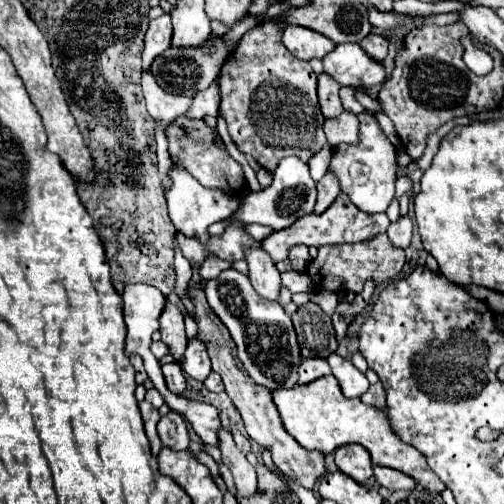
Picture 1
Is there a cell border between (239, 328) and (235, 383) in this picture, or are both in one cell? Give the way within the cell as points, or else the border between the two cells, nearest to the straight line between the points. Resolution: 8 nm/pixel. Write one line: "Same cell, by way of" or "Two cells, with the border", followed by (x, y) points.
Two cells, with the border (216, 314), (218, 319), (228, 328), (232, 339), (235, 341), (237, 356), (241, 359), (241, 364), (244, 364), (249, 376), (258, 385), (263, 386)

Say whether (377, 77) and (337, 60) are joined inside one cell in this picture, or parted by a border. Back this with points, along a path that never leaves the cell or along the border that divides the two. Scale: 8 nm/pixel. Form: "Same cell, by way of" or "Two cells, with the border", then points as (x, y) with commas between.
Same cell, by way of (366, 64)

